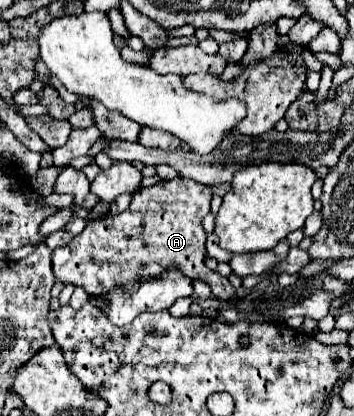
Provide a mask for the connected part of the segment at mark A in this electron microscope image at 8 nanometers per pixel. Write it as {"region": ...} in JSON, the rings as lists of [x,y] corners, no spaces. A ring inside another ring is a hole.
{"region":[[[161,180],[149,188],[139,188],[133,192],[133,200],[129,208],[115,216],[115,218],[97,218],[87,222],[85,230],[75,236],[67,246],[55,248],[53,250],[53,274],[59,282],[63,284],[73,284],[85,288],[89,296],[103,296],[111,290],[125,290],[125,292],[135,292],[139,288],[141,278],[159,278],[167,270],[181,270],[187,278],[203,280],[211,286],[211,292],[219,300],[233,300],[235,298],[235,288],[231,282],[221,276],[219,272],[213,272],[205,266],[205,230],[203,230],[203,216],[209,214],[209,202],[211,202],[211,186],[193,182],[193,180]]]}

